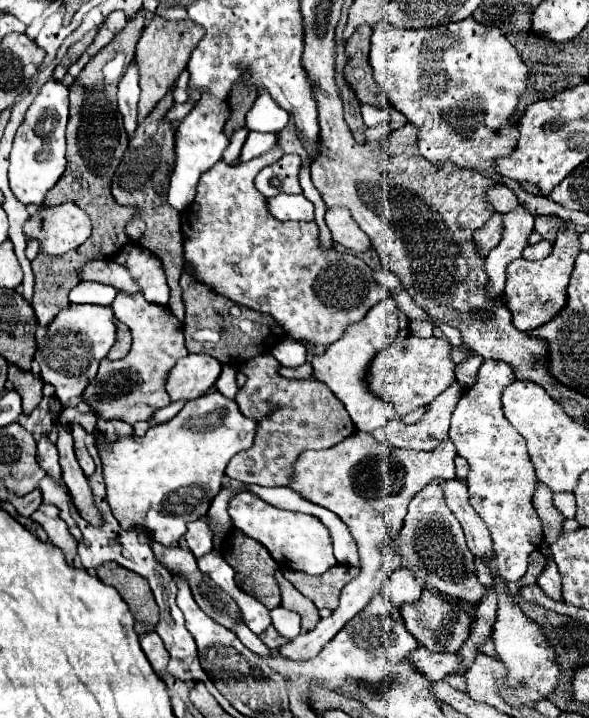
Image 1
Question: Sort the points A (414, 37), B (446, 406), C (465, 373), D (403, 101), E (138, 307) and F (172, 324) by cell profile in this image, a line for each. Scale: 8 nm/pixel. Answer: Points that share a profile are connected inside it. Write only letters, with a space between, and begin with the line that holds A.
A D
B
C
E F

